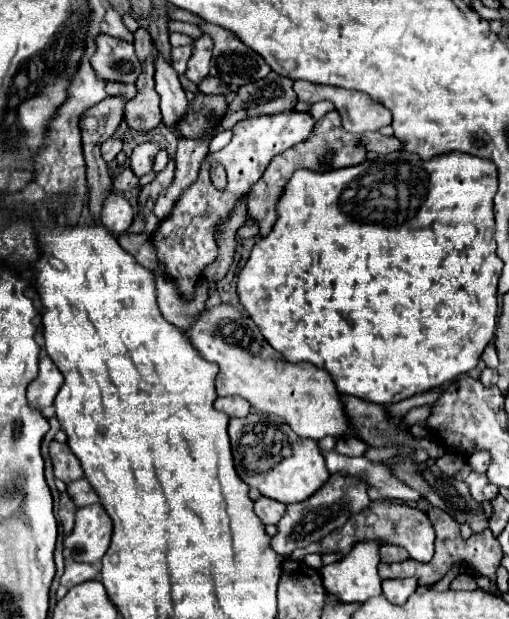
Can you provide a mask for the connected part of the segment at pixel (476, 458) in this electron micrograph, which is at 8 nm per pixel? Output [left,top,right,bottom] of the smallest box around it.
[468,452,488,472]

